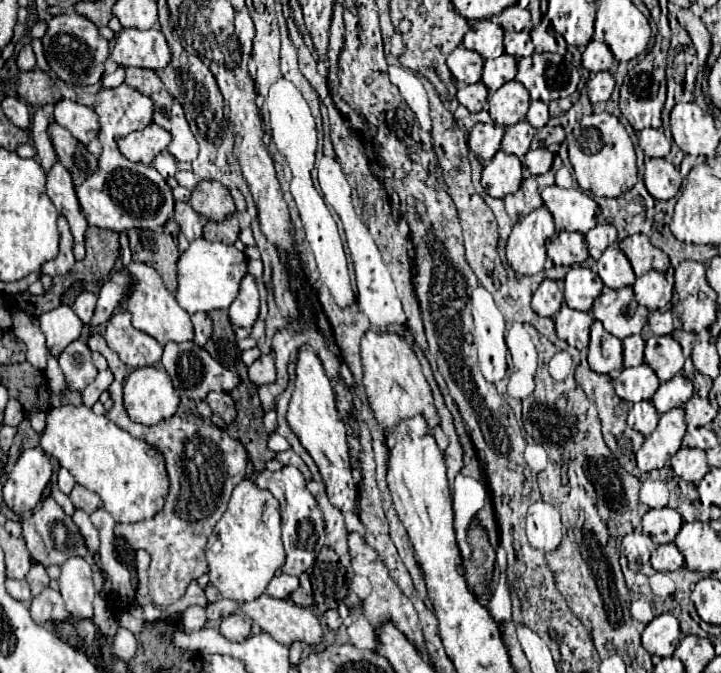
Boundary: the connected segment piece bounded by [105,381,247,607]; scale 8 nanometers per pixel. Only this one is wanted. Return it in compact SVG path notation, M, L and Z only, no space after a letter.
M113 381L109 385L109 393L113 397L113 407L105 413L107 419L133 437L153 445L165 457L169 493L163 511L141 523L115 525L115 537L125 537L133 549L145 549L151 555L151 599L155 605L167 607L183 597L193 579L207 573L207 561L203 553L205 543L217 521L223 517L231 491L237 487L237 483L241 483L241 479L245 479L247 451L239 439L233 439L227 431L221 431L191 413L177 413L171 419L151 427L135 423L129 419L123 407L123 385Z

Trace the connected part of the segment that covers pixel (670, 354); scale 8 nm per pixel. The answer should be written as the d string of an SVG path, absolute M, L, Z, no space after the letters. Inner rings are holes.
M651 335L645 341L645 361L657 373L659 381L665 383L683 369L681 345L671 335Z

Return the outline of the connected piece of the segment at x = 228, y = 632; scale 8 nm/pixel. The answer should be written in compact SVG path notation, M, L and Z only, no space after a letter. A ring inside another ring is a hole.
M233 613L221 621L219 633L231 643L243 643L251 635L251 621L241 613Z

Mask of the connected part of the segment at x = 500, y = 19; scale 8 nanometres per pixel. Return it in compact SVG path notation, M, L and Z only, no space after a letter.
M519 5L507 7L503 13L495 15L491 19L493 23L501 25L505 31L523 31L523 29L531 29L531 15L527 9L521 9Z

